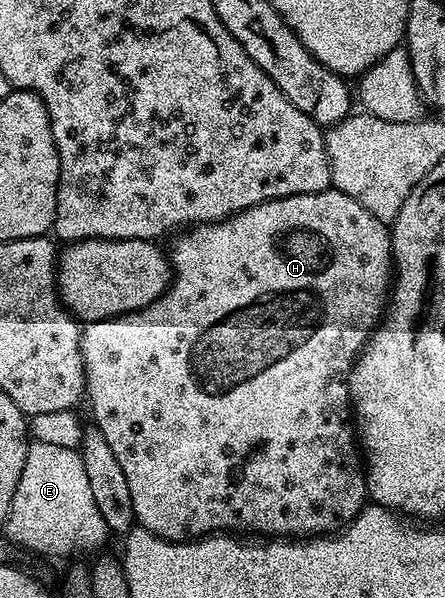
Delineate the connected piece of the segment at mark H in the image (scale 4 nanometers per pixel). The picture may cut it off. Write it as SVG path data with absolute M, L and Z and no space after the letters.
M329 188L313 194L299 194L286 196L278 200L263 202L224 218L221 222L211 224L196 224L191 228L175 235L176 243L170 249L172 263L172 285L163 296L154 300L144 310L134 314L121 314L119 318L107 318L105 322L89 322L83 327L80 349L84 356L84 374L86 377L86 398L92 401L92 414L96 417L95 429L106 436L106 444L118 456L118 464L122 464L122 472L126 472L126 484L130 484L130 498L134 500L134 512L137 523L143 529L154 532L159 538L167 542L187 542L193 538L203 538L209 534L231 532L237 536L271 536L276 540L303 540L313 536L327 536L335 534L350 525L366 505L368 498L368 480L366 466L362 461L362 450L358 445L358 430L354 425L354 411L352 398L348 395L348 377L352 375L352 365L360 356L360 351L368 345L372 331L380 325L386 307L390 302L390 283L394 278L394 263L392 261L392 236L389 227L380 219L376 219L358 202L342 192Z

